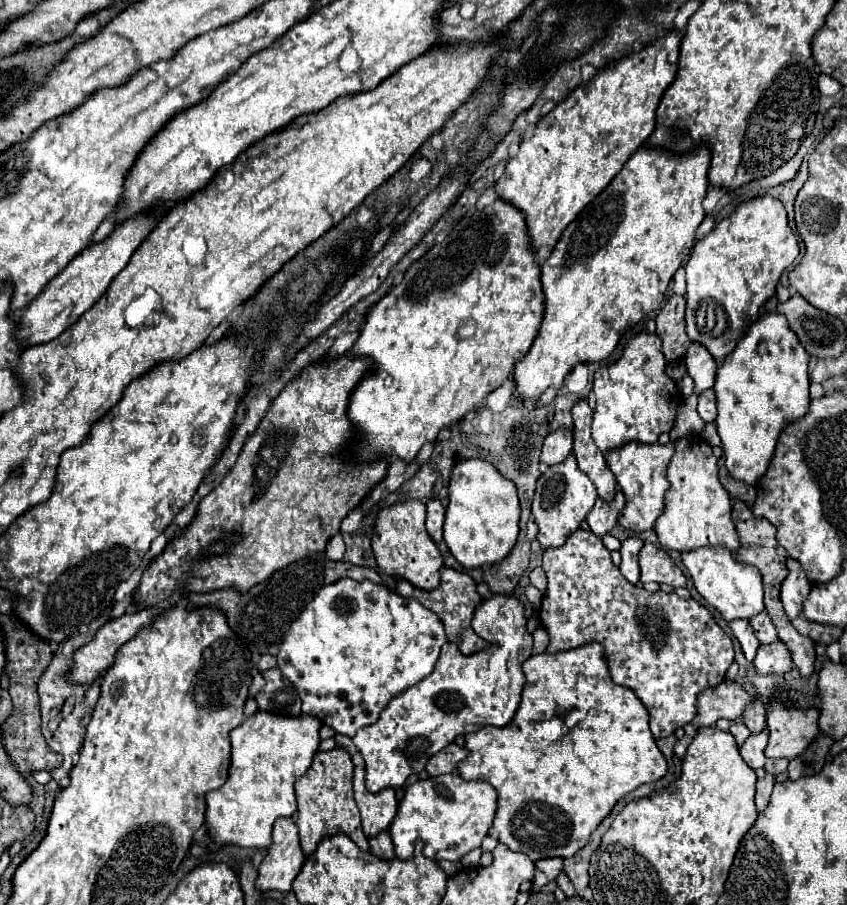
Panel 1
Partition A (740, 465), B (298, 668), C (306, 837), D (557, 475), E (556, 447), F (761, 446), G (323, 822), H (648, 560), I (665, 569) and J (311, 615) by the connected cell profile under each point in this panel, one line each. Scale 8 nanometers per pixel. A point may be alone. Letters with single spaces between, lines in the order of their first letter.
A F
B J
C G
D
E
H I

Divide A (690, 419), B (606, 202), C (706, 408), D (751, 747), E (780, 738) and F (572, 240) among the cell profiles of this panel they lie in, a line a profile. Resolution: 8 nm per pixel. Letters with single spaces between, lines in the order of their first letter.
A
B F
C
D
E

